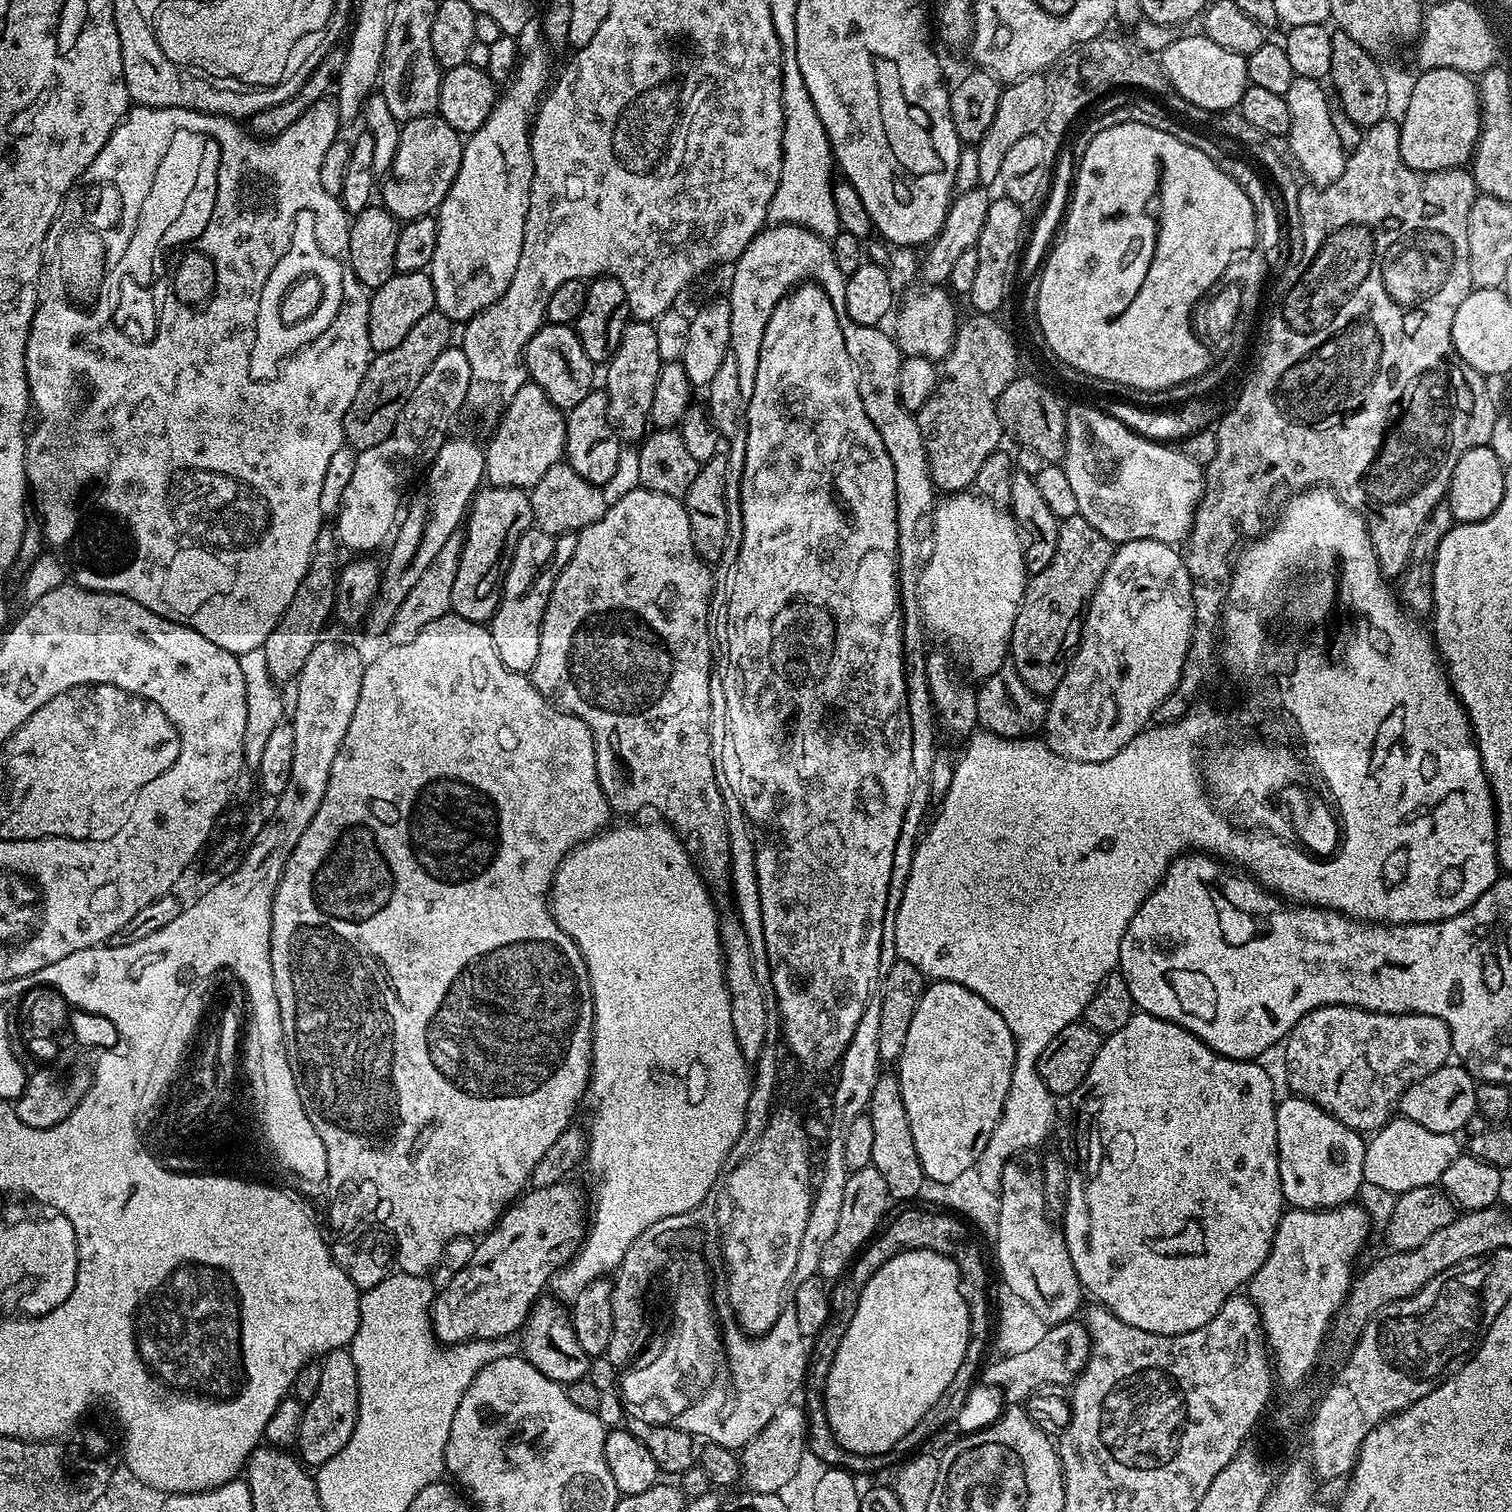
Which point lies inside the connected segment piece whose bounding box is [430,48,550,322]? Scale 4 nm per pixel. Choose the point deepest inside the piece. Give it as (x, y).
(481, 222)

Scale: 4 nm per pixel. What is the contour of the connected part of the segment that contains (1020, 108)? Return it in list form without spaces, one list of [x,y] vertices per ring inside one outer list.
[[[1044,74],[1023,76],[1021,80],[1011,81],[1001,91],[998,110],[994,110],[994,122],[990,122],[990,130],[975,145],[976,152],[976,176],[981,185],[995,185],[1000,179],[1002,161],[1006,153],[1014,147],[1026,134],[1034,134],[1041,131],[1044,119],[1048,113],[1048,77]]]

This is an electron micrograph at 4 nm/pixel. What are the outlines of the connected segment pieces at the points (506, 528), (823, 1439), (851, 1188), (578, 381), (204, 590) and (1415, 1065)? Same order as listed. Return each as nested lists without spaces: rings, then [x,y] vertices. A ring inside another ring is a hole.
[[[484,486],[472,497],[462,528],[464,545],[458,574],[454,574],[452,612],[455,615],[475,624],[487,625],[491,621],[500,601],[506,565],[516,549],[518,538],[531,527],[532,497],[525,489]]]
[[[932,1210],[928,1215],[928,1246],[929,1244],[936,1244],[934,1251],[938,1248],[948,1248],[948,1256],[960,1268],[960,1286],[964,1289],[966,1306],[970,1314],[970,1322],[972,1323],[972,1336],[968,1339],[966,1358],[962,1362],[962,1366],[958,1366],[958,1374],[954,1378],[954,1382],[950,1382],[950,1386],[946,1386],[942,1398],[938,1398],[938,1402],[934,1402],[934,1406],[930,1410],[926,1410],[922,1422],[918,1422],[918,1426],[914,1426],[914,1430],[910,1430],[910,1434],[906,1434],[906,1438],[902,1438],[902,1442],[898,1442],[888,1452],[870,1454],[869,1456],[859,1456],[845,1450],[832,1437],[830,1422],[826,1418],[824,1402],[823,1399],[820,1399],[824,1395],[824,1383],[828,1377],[829,1357],[827,1355],[813,1355],[809,1359],[806,1386],[808,1384],[808,1392],[816,1400],[812,1400],[809,1404],[806,1404],[806,1411],[808,1413],[807,1451],[818,1454],[818,1458],[822,1460],[825,1466],[829,1468],[845,1468],[847,1472],[853,1474],[861,1474],[860,1472],[880,1472],[883,1468],[888,1467],[891,1469],[897,1462],[903,1461],[909,1454],[915,1453],[921,1447],[919,1444],[923,1440],[930,1439],[939,1428],[944,1428],[947,1424],[949,1427],[955,1421],[957,1414],[959,1414],[959,1408],[966,1402],[966,1396],[970,1394],[973,1385],[977,1383],[978,1373],[982,1368],[980,1355],[983,1354],[984,1350],[986,1352],[990,1344],[990,1324],[988,1328],[988,1268],[984,1265],[983,1250],[976,1245],[975,1238],[968,1233],[968,1230],[970,1231],[969,1225],[955,1215],[948,1214],[944,1220],[936,1220],[936,1210]],[[940,1240],[944,1240],[944,1244],[940,1244]]]
[[[869,1166],[857,1172],[849,1171],[846,1190],[842,1194],[842,1210],[838,1213],[838,1227],[834,1229],[834,1235],[830,1237],[826,1250],[822,1250],[822,1262],[818,1274],[825,1282],[841,1279],[847,1273],[844,1271],[851,1264],[853,1266],[862,1249],[885,1223],[889,1215],[888,1204],[890,1205],[890,1197],[886,1190],[886,1178],[882,1178],[879,1170]]]
[[[545,322],[539,330],[530,338],[530,342],[524,348],[524,366],[528,369],[528,380],[538,385],[561,410],[567,410],[578,406],[586,394],[594,391],[595,382],[598,380],[598,372],[594,369],[594,362],[582,350],[582,342],[578,338],[575,327],[570,324],[550,324]]]
[[[328,98],[314,102],[314,106],[310,106],[310,110],[306,110],[306,114],[302,114],[302,118],[294,122],[294,126],[283,128],[268,139],[272,141],[255,140],[254,137],[248,136],[249,129],[241,128],[236,120],[228,124],[228,140],[224,140],[224,149],[218,152],[218,156],[222,160],[233,159],[232,172],[221,170],[218,174],[220,200],[216,200],[216,212],[201,227],[205,228],[201,230],[200,237],[185,250],[184,257],[172,276],[172,289],[165,294],[164,305],[159,305],[158,319],[163,323],[159,339],[149,347],[136,347],[136,344],[129,343],[119,332],[112,332],[112,336],[108,336],[108,340],[100,344],[100,352],[88,352],[88,360],[92,360],[92,376],[86,380],[86,384],[87,387],[93,388],[93,392],[88,405],[80,408],[81,414],[84,415],[84,420],[80,420],[84,436],[76,432],[76,436],[64,436],[64,444],[60,444],[60,448],[48,448],[48,470],[44,474],[44,480],[36,482],[30,489],[31,499],[36,499],[37,514],[44,516],[42,531],[45,541],[55,541],[58,544],[64,540],[67,530],[64,526],[56,530],[56,508],[67,510],[81,481],[104,481],[107,504],[120,508],[136,531],[139,559],[136,559],[131,571],[112,576],[112,579],[108,579],[108,576],[85,574],[79,582],[80,587],[95,592],[122,594],[162,618],[198,630],[202,638],[210,638],[214,646],[222,646],[222,650],[230,650],[238,657],[255,648],[263,649],[266,638],[270,638],[274,626],[278,626],[286,606],[290,606],[290,598],[294,598],[306,570],[312,564],[312,553],[316,550],[316,540],[322,531],[320,499],[322,482],[326,482],[326,466],[330,466],[330,458],[334,458],[336,451],[345,447],[346,410],[350,410],[350,402],[354,402],[354,394],[358,394],[358,386],[373,355],[372,347],[368,345],[368,334],[362,334],[362,340],[360,336],[352,336],[352,340],[346,342],[346,348],[340,356],[340,368],[328,370],[332,374],[318,374],[318,382],[314,382],[314,374],[282,372],[282,368],[288,368],[288,364],[294,364],[294,360],[298,360],[298,356],[294,356],[296,348],[304,340],[312,340],[325,331],[326,324],[340,324],[340,320],[348,316],[344,324],[362,324],[362,330],[368,330],[369,293],[358,281],[352,284],[356,276],[344,276],[344,264],[328,260],[328,256],[323,256],[320,248],[316,248],[316,240],[312,240],[312,216],[316,216],[316,212],[320,212],[320,216],[324,216],[324,212],[332,212],[332,196],[326,194],[326,189],[322,186],[322,157],[341,135],[340,127],[340,109]],[[303,276],[317,276],[320,279],[318,284],[323,291],[323,299],[322,311],[319,314],[302,318],[300,332],[295,322],[287,324],[280,317],[280,303],[284,300],[284,291],[287,290],[288,284],[302,279]]]
[[[1324,1004],[1310,1010],[1288,1031],[1283,1041],[1284,1076],[1291,1091],[1306,1100],[1313,1100],[1334,1119],[1361,1134],[1375,1134],[1393,1119],[1394,1109],[1402,1094],[1414,1082],[1434,1074],[1453,1055],[1452,1035],[1443,1018],[1417,1012],[1368,1012],[1348,1004]]]

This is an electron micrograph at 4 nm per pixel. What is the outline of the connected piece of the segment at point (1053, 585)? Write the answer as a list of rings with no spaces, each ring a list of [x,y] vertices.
[[[1079,514],[1060,521],[1058,530],[1058,550],[1054,558],[1050,558],[1050,566],[1046,570],[1031,573],[1030,579],[1024,585],[1024,597],[1012,627],[1012,643],[1010,645],[1010,660],[1018,670],[1020,677],[1031,692],[1045,698],[1051,697],[1052,691],[1062,682],[1068,669],[1068,662],[1073,652],[1080,646],[1082,617],[1092,596],[1102,582],[1102,574],[1106,574],[1106,566],[1110,566],[1114,545],[1107,540],[1086,518]]]

